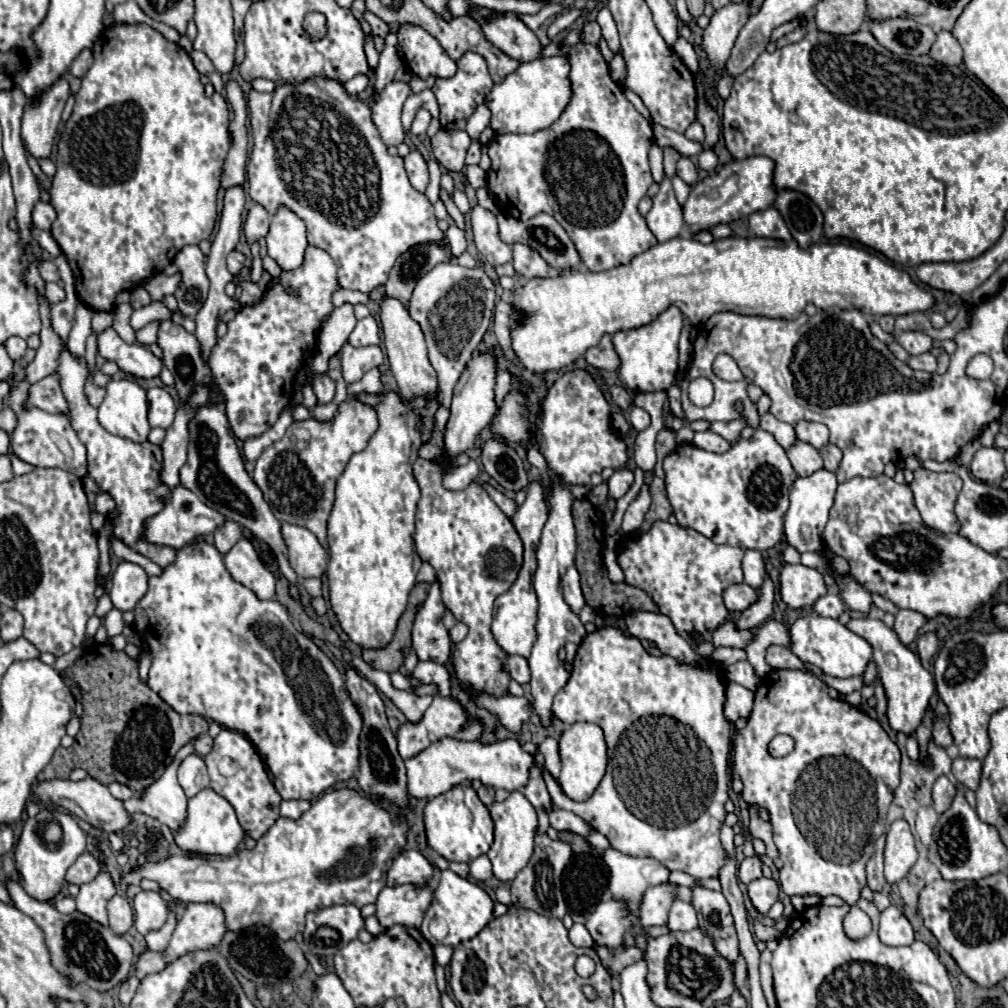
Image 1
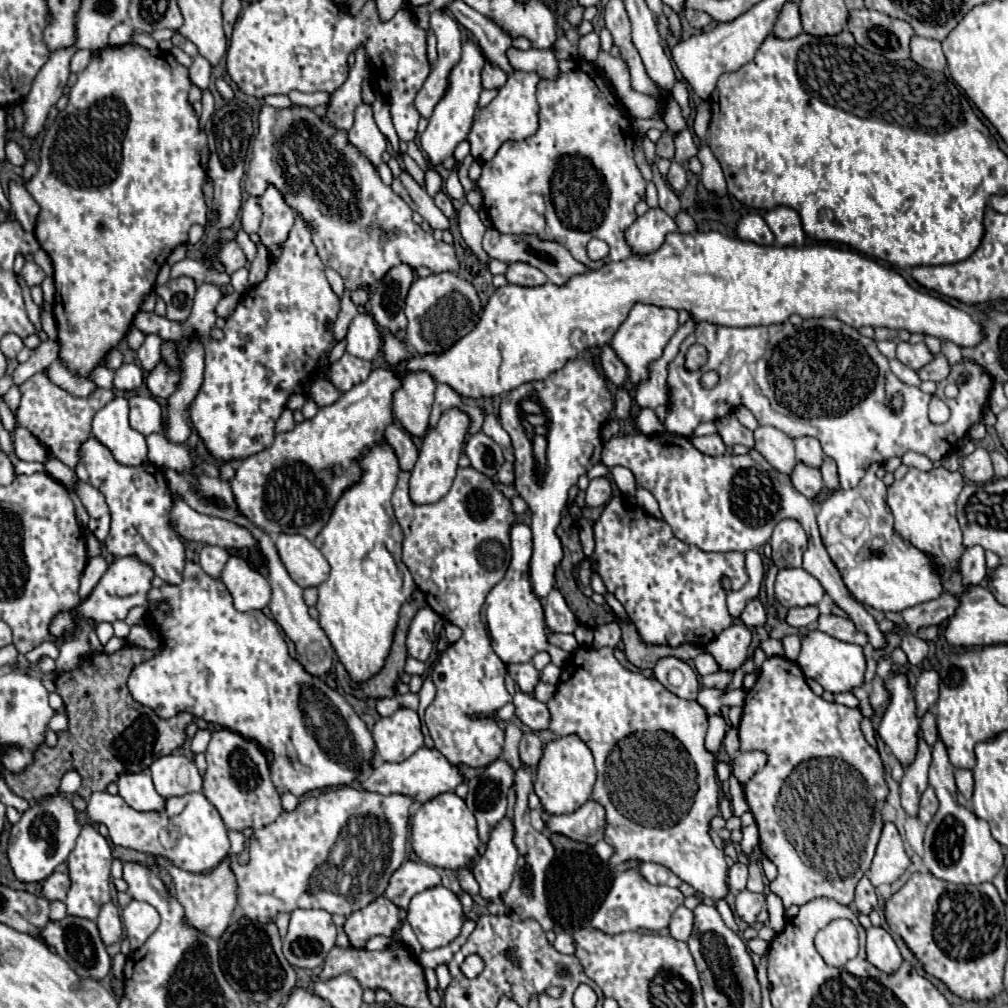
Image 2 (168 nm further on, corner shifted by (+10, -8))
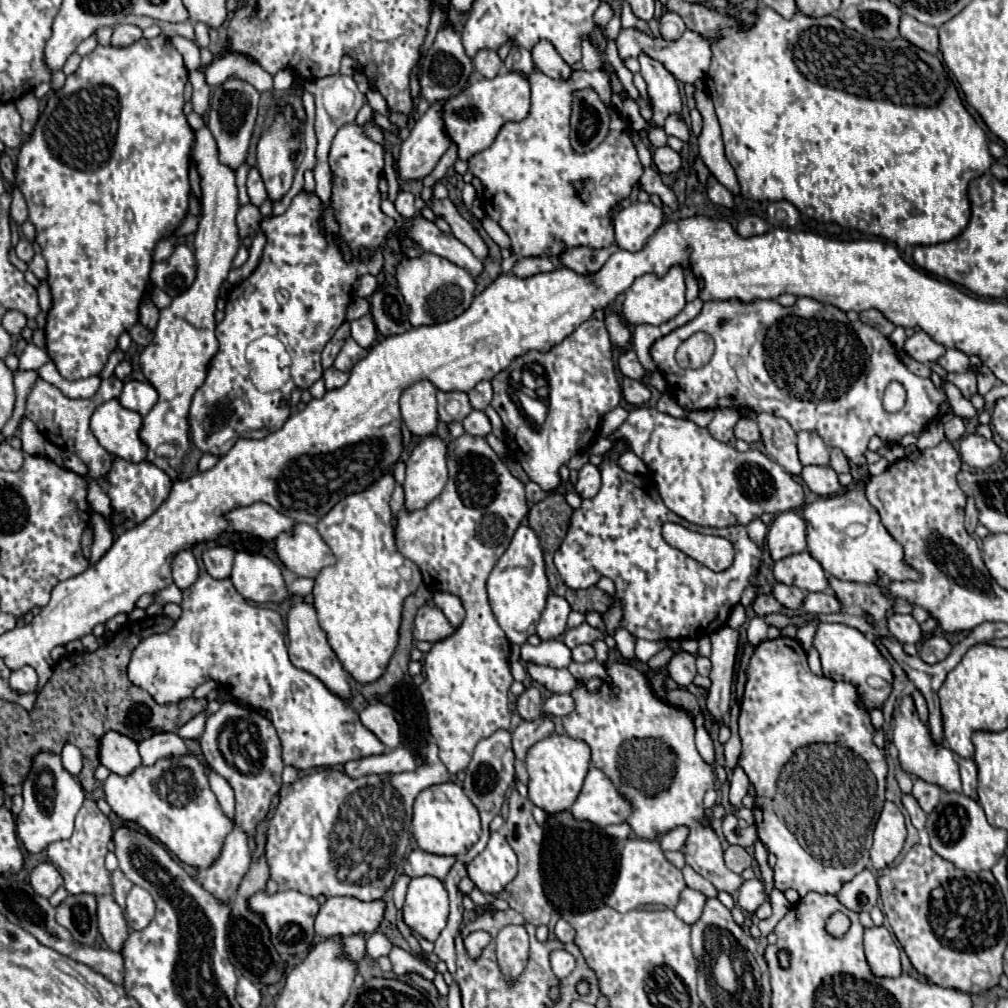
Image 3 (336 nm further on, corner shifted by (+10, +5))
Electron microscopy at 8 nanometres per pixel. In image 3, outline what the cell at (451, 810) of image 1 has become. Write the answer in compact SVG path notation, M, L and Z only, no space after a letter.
M440 783L424 789L413 805L411 833L418 847L434 855L464 855L480 837L478 809L466 797L458 783Z

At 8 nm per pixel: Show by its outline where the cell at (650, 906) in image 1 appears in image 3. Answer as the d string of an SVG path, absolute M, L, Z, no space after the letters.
M630 837L624 843L620 873L618 873L618 879L614 883L614 889L612 889L606 905L620 913L628 913L640 905L664 905L668 909L674 909L684 887L686 887L686 883L684 883L682 871L664 859L658 841Z

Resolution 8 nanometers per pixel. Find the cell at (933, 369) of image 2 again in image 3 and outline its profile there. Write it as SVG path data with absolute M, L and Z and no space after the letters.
M946 349L946 353L936 361L942 369L946 369L946 371L968 371L968 369L972 369L972 371L976 371L972 365L970 365L970 361L968 361L968 355L966 353L962 353L962 351L958 351L958 349Z

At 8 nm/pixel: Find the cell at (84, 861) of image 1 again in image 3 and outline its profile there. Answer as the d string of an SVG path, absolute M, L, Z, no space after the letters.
M46 861L40 863L38 867L34 867L34 871L30 873L30 885L34 887L34 891L42 897L50 897L60 885L64 885L62 875L58 873L58 869Z

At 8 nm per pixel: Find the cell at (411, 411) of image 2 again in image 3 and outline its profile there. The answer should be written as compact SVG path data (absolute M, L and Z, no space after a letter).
M428 379L408 387L400 397L400 411L404 423L414 435L426 437L434 433L438 427L436 387Z

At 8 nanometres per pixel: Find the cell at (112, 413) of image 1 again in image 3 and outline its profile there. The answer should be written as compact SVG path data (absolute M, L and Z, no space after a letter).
M110 399L96 407L92 415L92 433L98 443L112 455L126 461L144 461L148 447L140 437L142 415L124 409L118 399Z

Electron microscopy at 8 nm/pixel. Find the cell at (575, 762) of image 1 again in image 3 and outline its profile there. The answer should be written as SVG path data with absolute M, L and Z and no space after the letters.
M550 735L538 741L526 755L526 769L530 775L528 799L546 813L566 811L580 795L582 783L590 769L590 747L568 735Z

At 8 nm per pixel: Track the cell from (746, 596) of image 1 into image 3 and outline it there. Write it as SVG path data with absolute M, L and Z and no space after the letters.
M758 595L752 603L752 609L756 611L758 617L764 617L764 615L770 615L770 613L778 613L782 609L782 605L770 595Z

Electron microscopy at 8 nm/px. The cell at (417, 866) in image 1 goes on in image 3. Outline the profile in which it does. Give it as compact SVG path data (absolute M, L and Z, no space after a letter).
M414 849L406 857L402 873L408 875L410 879L432 875L432 877L438 877L440 881L444 881L444 877L448 875L450 867L454 865L454 861L456 861L456 857L440 857L440 855L426 853L422 849Z

